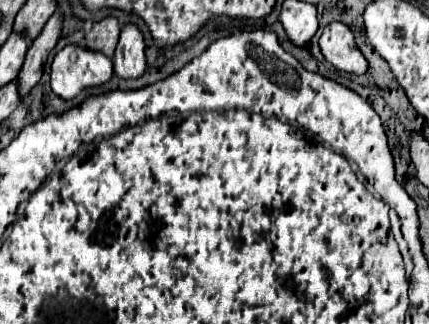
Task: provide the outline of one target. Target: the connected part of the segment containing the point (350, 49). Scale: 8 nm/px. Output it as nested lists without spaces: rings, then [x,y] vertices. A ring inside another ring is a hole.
[[[331,22],[323,30],[323,34],[319,38],[319,48],[321,48],[323,56],[337,70],[351,72],[351,74],[367,72],[367,60],[361,54],[361,50],[357,48],[355,36],[351,34],[351,30],[347,30],[347,26],[343,26],[343,22]]]

